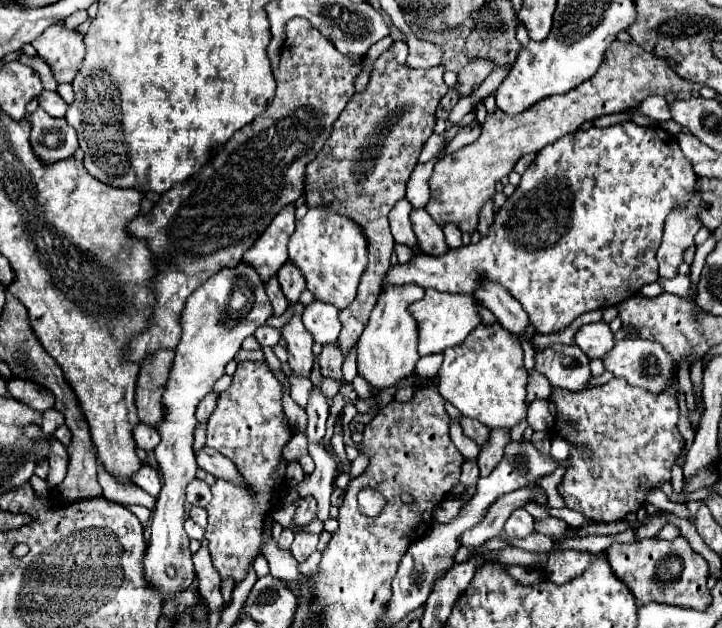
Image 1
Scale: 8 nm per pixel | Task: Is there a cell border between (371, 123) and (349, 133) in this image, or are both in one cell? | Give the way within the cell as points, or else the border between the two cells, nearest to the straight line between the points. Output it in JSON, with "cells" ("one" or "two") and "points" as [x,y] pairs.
{"cells":"one","points":[[355,143]]}

